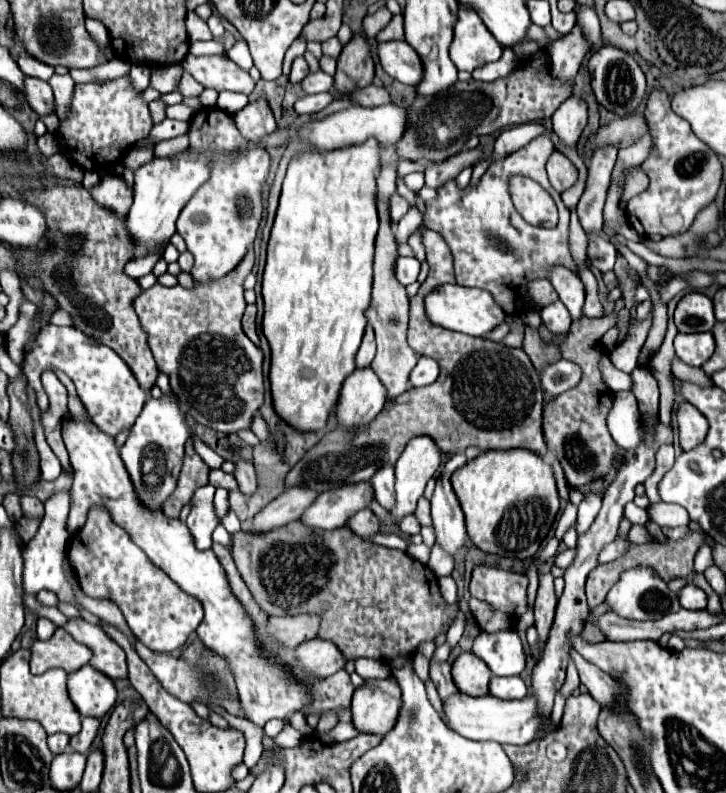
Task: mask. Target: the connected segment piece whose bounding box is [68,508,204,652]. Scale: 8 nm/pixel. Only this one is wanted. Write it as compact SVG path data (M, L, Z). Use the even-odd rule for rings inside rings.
M92 508L92 512L88 512L88 520L78 536L68 544L68 560L82 592L90 598L114 602L122 610L134 636L150 650L180 650L202 622L202 604L194 596L182 592L166 572L156 568L148 556L144 556L144 550L132 544L128 532L112 524L104 508Z

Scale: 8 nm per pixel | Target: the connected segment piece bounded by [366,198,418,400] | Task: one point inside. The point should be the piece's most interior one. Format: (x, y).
(388, 312)

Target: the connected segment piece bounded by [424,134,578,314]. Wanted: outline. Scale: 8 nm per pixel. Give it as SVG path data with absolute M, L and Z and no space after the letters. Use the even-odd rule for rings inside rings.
M548 134L534 138L518 152L494 162L476 186L458 188L456 180L436 190L436 198L426 204L424 226L436 230L448 244L454 258L454 274L460 286L476 286L488 290L496 304L506 314L522 314L530 306L532 296L528 282L548 278L548 268L564 266L578 272L578 264L570 254L570 210L564 205L560 193L555 191L546 176L546 160L552 154L554 144ZM522 174L536 180L554 199L558 213L558 226L552 230L536 228L528 222L520 222L512 198L508 194L508 178Z

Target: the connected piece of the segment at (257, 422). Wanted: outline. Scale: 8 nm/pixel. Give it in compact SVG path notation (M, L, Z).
M260 414L254 416L250 430L252 430L260 440L268 440L268 426L266 426L266 422L264 422L264 418L262 418Z

